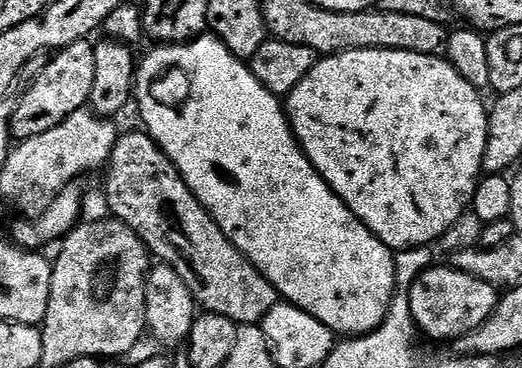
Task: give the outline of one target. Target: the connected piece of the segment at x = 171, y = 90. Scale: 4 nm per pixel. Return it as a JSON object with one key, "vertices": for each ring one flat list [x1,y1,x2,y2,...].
{"vertices":[[210,34,198,36,196,40,188,40,186,44,159,44,152,52,141,56,138,61,133,100,136,105,139,103,139,116,143,119,142,127,147,135,152,136,155,145,177,166,180,178,187,183,197,202,201,202,201,206,207,209,207,213,217,222,217,226,221,226,225,238,233,242,233,246,237,246,241,254,245,254,247,261,279,291,280,297,286,303,295,304,301,310,316,316,336,334,344,332,342,335,347,338,365,336,381,327,383,321,387,319,387,313,391,311,391,302,395,298,395,258,392,249,384,246,347,209,343,199,323,181,323,175,311,165,309,158,303,153,303,147,296,140,295,133,291,131,291,121,287,118,280,97,265,90,265,86,257,82,257,78,244,61,238,60,217,37]]}

